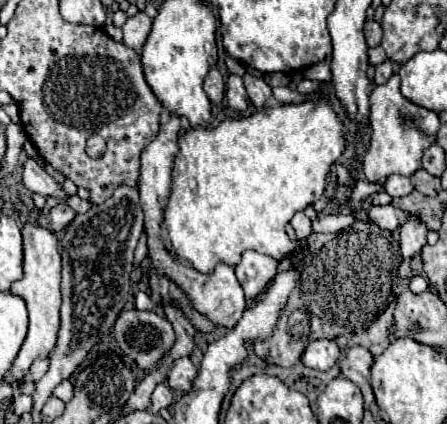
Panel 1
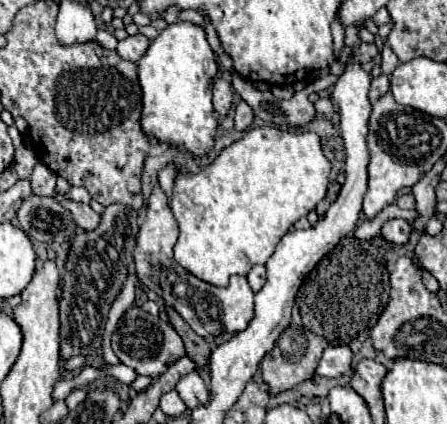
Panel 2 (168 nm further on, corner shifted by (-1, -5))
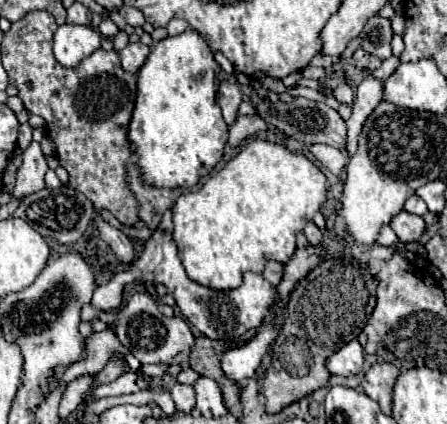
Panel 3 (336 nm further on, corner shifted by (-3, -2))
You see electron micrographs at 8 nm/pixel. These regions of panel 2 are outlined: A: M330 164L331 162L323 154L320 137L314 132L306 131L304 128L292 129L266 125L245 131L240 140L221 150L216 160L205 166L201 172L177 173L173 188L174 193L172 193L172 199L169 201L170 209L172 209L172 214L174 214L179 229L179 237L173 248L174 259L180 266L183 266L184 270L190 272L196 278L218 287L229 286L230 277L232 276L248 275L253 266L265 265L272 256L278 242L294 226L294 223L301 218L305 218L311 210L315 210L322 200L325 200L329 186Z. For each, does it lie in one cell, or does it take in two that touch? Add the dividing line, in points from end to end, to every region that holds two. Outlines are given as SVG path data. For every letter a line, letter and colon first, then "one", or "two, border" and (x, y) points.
A: one

